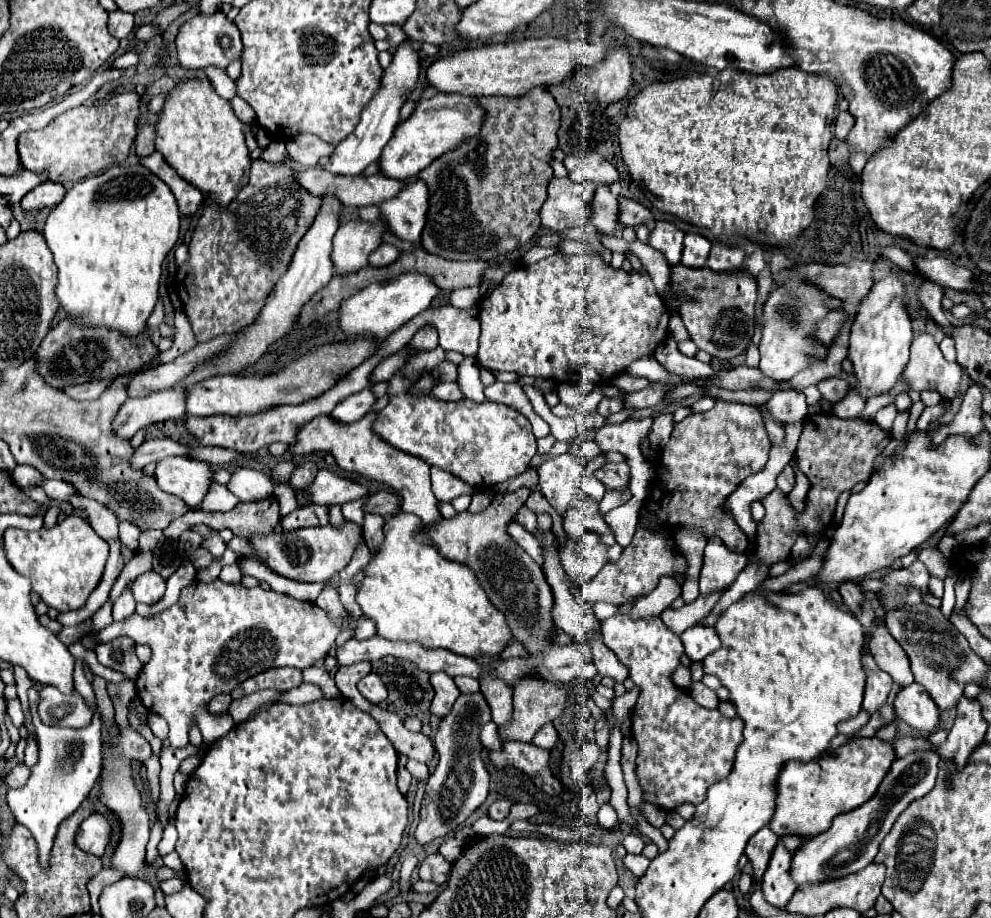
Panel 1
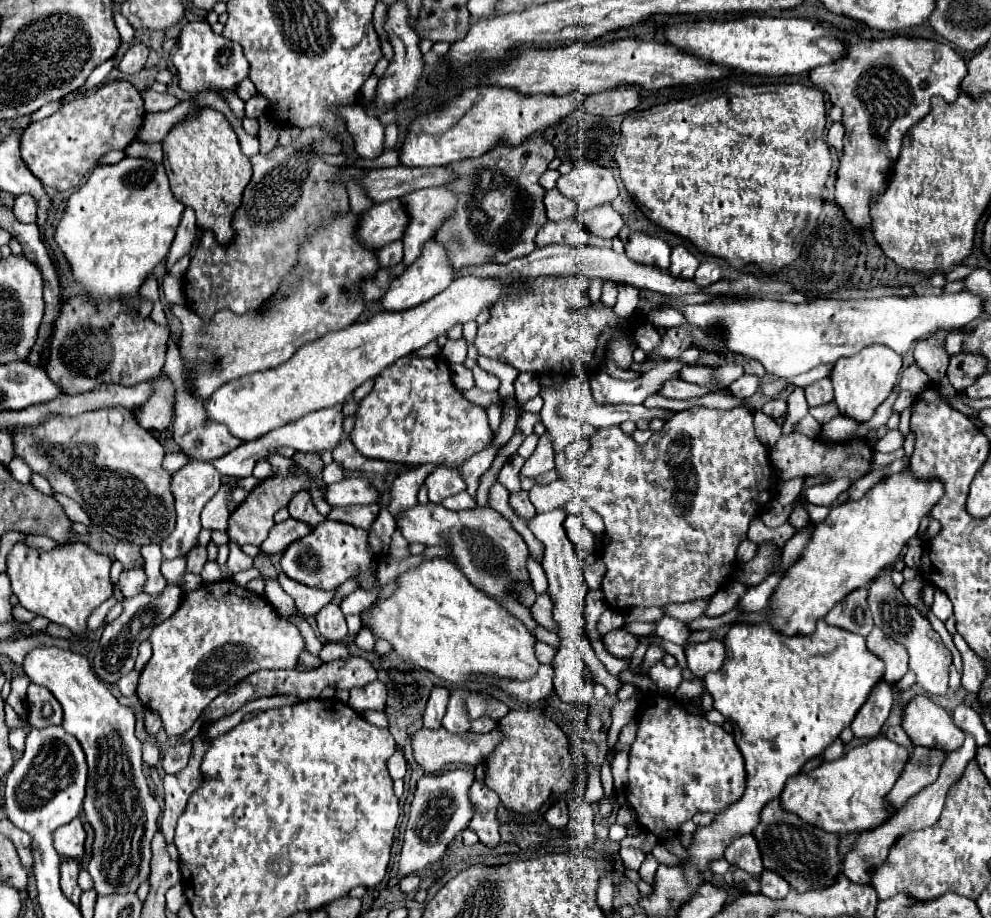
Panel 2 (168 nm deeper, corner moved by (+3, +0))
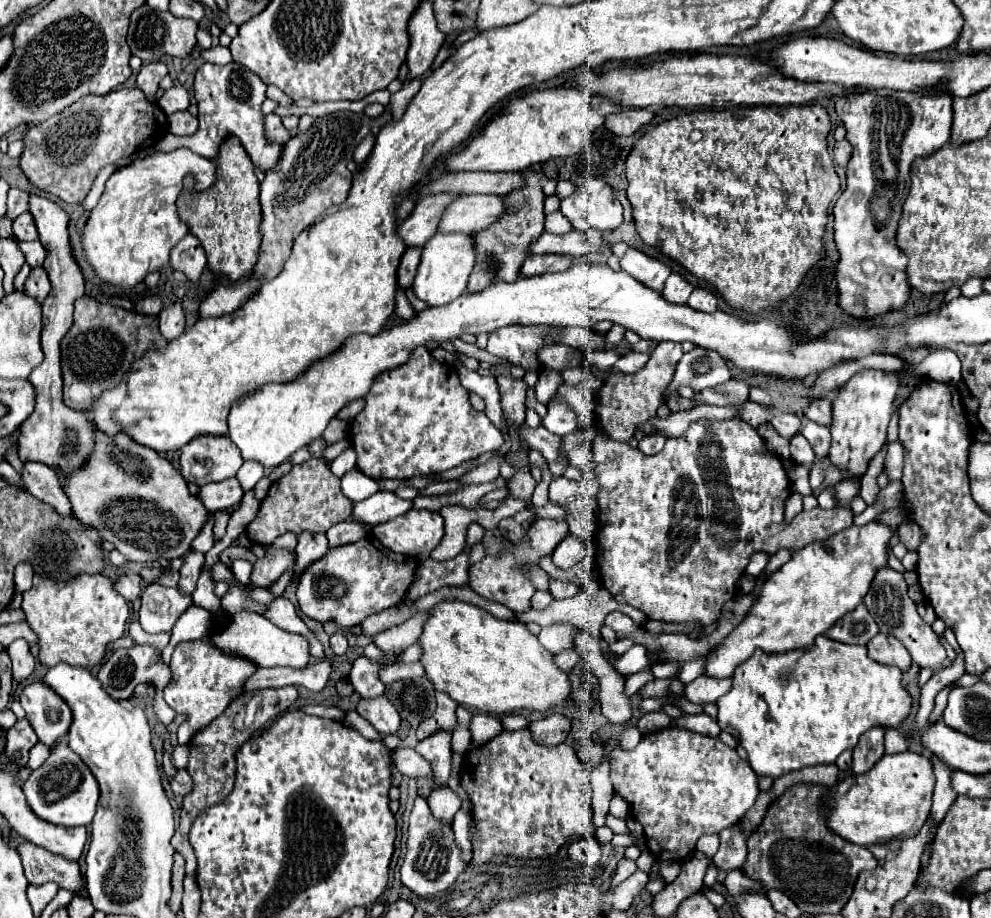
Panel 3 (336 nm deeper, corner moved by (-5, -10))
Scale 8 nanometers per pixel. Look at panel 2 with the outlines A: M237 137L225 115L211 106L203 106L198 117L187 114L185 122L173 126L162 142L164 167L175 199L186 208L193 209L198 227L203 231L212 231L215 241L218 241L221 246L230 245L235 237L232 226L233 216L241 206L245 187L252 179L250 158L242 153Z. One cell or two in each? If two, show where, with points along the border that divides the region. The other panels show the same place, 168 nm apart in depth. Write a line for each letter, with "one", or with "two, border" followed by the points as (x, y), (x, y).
A: one

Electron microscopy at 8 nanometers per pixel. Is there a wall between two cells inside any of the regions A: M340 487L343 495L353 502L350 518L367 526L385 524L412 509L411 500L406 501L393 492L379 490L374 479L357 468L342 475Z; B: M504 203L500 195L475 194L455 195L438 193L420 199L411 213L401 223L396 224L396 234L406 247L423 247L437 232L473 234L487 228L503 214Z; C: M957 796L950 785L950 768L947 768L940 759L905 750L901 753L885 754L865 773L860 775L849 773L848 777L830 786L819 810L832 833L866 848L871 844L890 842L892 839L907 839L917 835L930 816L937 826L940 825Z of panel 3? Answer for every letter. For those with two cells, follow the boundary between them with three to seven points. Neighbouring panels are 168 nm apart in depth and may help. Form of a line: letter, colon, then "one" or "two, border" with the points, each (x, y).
A: two, border (380, 490), (362, 500), (353, 502)
B: two, border (458, 196), (442, 211), (436, 224), (438, 231)
C: two, border (931, 757), (935, 783), (931, 795), (930, 815)

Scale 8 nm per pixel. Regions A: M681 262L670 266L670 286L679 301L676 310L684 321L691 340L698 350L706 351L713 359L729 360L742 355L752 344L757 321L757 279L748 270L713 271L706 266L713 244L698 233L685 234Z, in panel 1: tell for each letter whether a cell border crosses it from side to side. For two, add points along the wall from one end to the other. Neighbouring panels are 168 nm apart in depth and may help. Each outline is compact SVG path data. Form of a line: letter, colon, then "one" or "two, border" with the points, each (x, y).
A: two, border (680, 263), (695, 267), (705, 266)

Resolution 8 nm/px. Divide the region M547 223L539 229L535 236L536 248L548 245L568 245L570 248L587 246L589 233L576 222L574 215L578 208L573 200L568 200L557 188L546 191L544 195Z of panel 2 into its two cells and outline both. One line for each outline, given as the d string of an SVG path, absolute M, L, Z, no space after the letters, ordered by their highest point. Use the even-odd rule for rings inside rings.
M557 188L546 191L544 195L548 221L560 222L577 214L578 208L573 200L568 200Z
M569 217L560 222L548 221L539 229L535 236L536 248L544 248L548 245L568 245L570 248L583 248L587 246L589 233L576 222L576 218Z

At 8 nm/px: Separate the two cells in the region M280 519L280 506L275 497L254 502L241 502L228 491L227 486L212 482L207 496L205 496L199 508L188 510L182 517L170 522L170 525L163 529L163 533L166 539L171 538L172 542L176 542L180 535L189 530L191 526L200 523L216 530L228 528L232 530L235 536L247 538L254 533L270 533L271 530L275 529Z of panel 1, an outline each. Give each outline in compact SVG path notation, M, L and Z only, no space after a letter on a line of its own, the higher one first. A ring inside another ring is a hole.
M212 482L207 496L203 499L198 510L205 512L226 512L236 507L240 502L240 499L228 491L227 486Z
M269 497L269 499L260 501L240 502L236 507L226 512L205 512L199 511L198 509L188 510L182 517L170 522L170 525L166 529L163 529L163 533L166 539L171 538L172 542L176 542L180 538L180 535L189 530L191 526L199 525L200 523L216 530L228 528L232 530L235 536L247 538L247 536L254 533L270 533L271 530L275 529L280 519L280 506L278 505L278 501L275 500L275 497Z

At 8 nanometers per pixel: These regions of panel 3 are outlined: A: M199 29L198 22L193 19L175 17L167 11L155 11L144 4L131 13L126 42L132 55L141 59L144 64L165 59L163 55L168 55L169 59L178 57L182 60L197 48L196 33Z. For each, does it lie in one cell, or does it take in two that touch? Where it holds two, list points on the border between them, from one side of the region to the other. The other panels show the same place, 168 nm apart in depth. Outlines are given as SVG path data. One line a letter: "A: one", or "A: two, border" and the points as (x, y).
A: one

